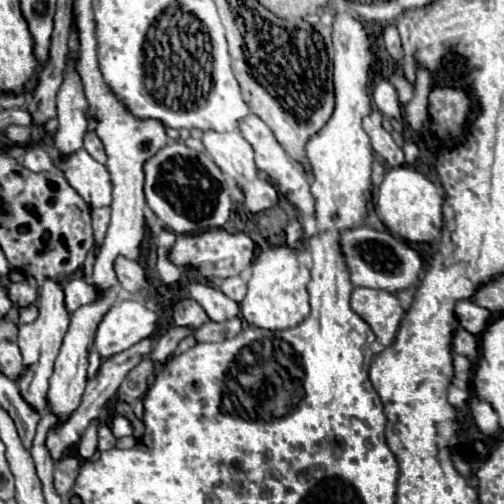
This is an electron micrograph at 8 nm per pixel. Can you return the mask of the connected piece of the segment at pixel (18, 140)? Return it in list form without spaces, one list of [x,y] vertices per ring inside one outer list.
[[[12,124],[12,126],[6,128],[6,136],[14,144],[26,144],[28,138],[30,138],[30,128],[28,126],[16,126],[16,124]]]

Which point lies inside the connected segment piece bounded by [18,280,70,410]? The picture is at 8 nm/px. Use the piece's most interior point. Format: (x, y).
(40, 341)

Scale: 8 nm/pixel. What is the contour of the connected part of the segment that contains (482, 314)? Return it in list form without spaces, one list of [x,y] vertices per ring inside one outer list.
[[[458,300],[456,308],[454,308],[454,316],[458,318],[460,326],[474,336],[478,336],[492,318],[492,314],[488,310],[482,310],[482,306],[474,304],[472,300]]]

